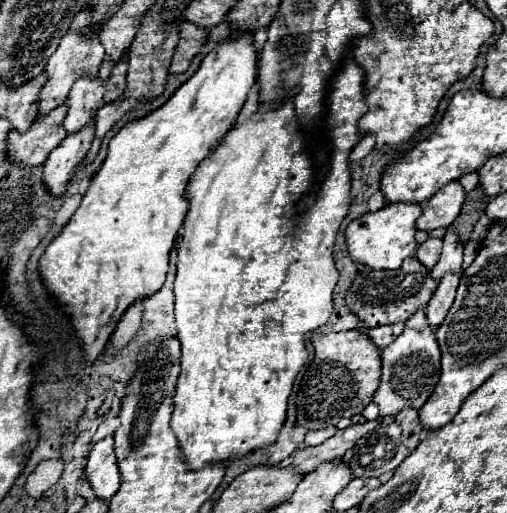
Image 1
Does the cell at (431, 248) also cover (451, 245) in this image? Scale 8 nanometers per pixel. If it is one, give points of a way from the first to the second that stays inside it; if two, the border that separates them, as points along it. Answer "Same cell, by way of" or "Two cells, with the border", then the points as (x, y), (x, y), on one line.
Two cells, with the border (430, 271), (435, 267), (435, 264), (437, 264), (439, 258), (441, 257), (442, 240)

